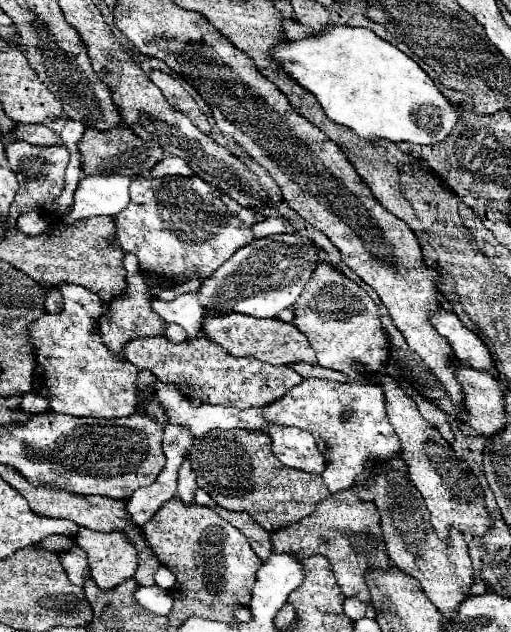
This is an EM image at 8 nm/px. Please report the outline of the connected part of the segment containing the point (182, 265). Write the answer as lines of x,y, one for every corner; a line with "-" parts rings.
136,176
132,180
130,204
114,216
114,244
118,242
124,254
136,254
140,270
160,284
182,276
202,282
214,276
216,268
238,248
254,240
252,226
262,220
264,216
258,210
238,204
224,190
198,176

